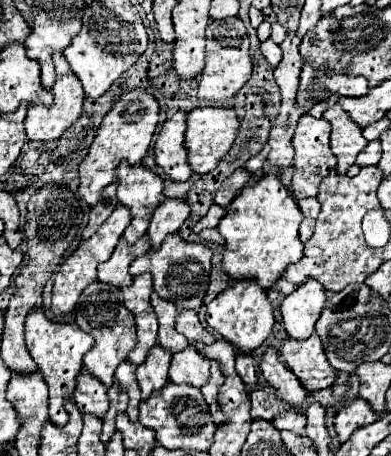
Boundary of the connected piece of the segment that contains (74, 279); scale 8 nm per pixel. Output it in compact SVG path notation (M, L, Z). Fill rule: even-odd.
M117 205L117 209L115 209L115 211L109 215L109 219L97 229L97 233L95 233L91 239L83 241L83 243L73 251L73 255L61 265L61 269L59 269L57 277L55 277L55 285L53 285L53 303L51 303L51 313L53 313L53 317L61 319L61 317L65 317L67 313L71 313L71 311L75 309L75 305L77 305L77 301L79 301L83 289L85 289L87 285L91 285L93 281L97 281L97 265L103 263L103 261L107 261L107 259L111 257L111 253L113 253L115 245L119 243L119 239L121 239L125 227L129 225L129 221L131 221L129 209L125 209L123 205Z

